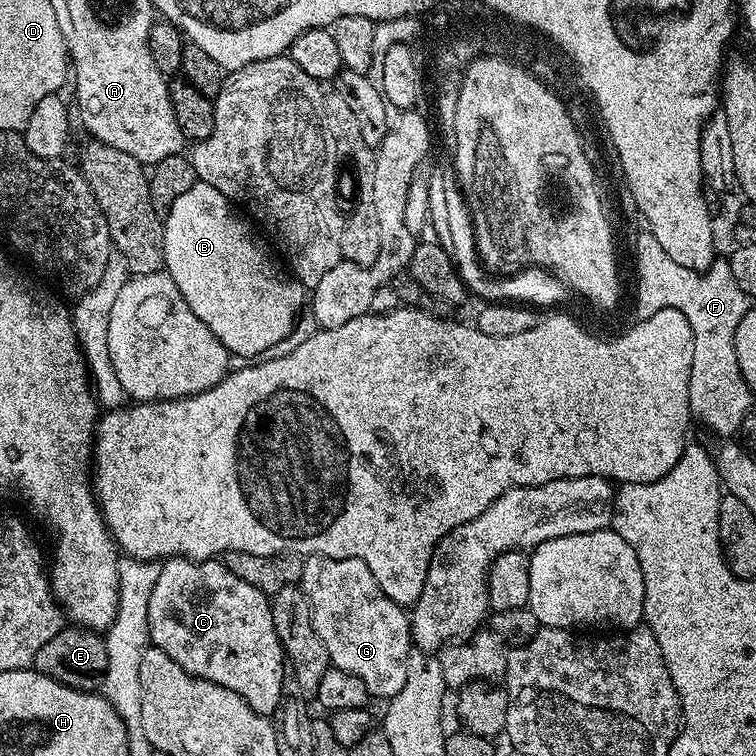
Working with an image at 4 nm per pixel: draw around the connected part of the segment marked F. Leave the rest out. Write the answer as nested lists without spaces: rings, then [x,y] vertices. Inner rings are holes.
[[[647,230],[636,233],[636,302],[634,312],[652,312],[652,308],[673,308],[684,315],[684,323],[690,333],[690,359],[688,360],[688,406],[693,417],[705,420],[720,438],[732,438],[735,432],[741,431],[748,411],[754,407],[753,389],[748,387],[746,378],[738,366],[736,353],[736,331],[738,322],[742,322],[750,307],[750,297],[734,282],[734,274],[730,270],[727,259],[713,259],[712,265],[704,272],[695,272],[686,266],[678,266],[662,246],[658,246],[658,238]]]

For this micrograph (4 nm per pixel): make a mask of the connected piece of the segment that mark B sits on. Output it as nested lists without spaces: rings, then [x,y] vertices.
[[[198,182],[174,201],[163,221],[164,268],[168,276],[174,278],[178,290],[182,290],[186,306],[206,322],[210,334],[226,346],[229,354],[260,358],[270,346],[278,346],[292,335],[292,327],[302,312],[300,307],[306,304],[306,289],[271,251],[264,249],[263,242],[252,233],[253,225],[237,211],[232,201],[214,190],[214,186]]]

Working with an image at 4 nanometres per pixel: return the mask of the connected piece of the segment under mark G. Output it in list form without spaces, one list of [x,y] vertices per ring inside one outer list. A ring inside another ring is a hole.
[[[310,556],[302,566],[302,578],[299,587],[303,588],[306,598],[312,607],[312,621],[318,638],[322,638],[322,646],[326,646],[326,654],[332,660],[332,667],[346,670],[346,674],[354,674],[360,679],[369,697],[384,696],[391,698],[406,686],[406,666],[408,653],[413,651],[412,625],[410,616],[401,605],[394,603],[374,582],[374,574],[370,574],[370,566],[358,558],[330,558],[329,556]]]

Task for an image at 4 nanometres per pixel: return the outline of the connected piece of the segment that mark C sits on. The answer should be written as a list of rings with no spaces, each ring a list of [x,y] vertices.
[[[174,556],[160,564],[158,580],[150,597],[148,639],[151,647],[170,654],[170,658],[174,658],[174,662],[178,662],[178,666],[182,666],[182,670],[186,670],[191,676],[209,680],[218,686],[226,686],[226,690],[234,690],[234,694],[238,694],[247,702],[250,710],[271,717],[279,706],[283,694],[283,680],[286,677],[286,657],[278,634],[274,630],[274,618],[269,597],[262,590],[254,590],[254,586],[250,586],[250,582],[242,582],[242,578],[230,574],[230,570],[226,570],[226,566],[219,559],[187,560],[184,556]]]

